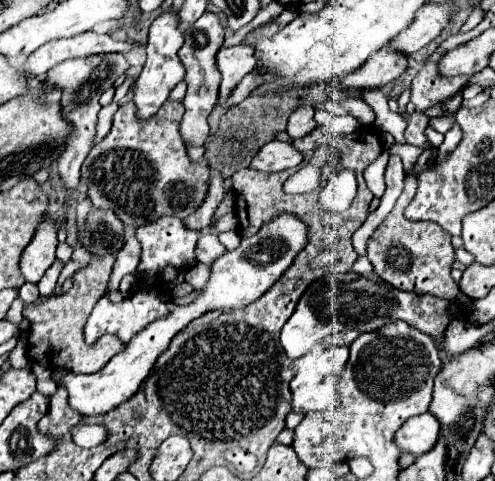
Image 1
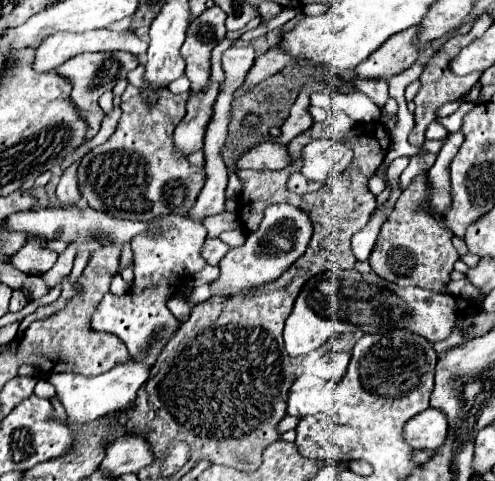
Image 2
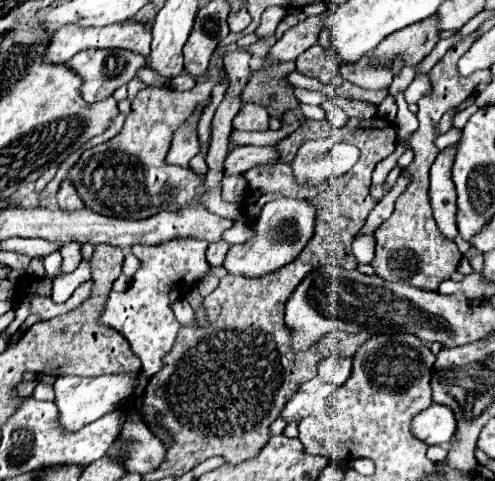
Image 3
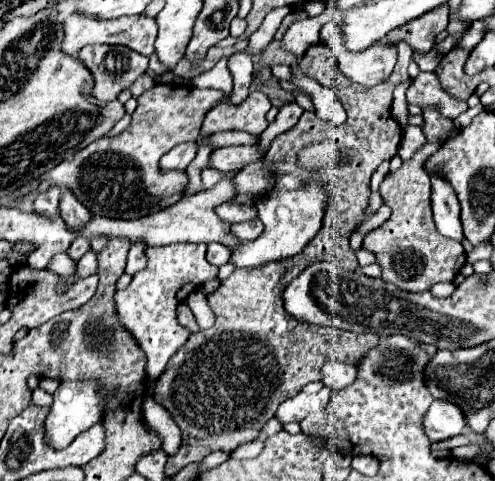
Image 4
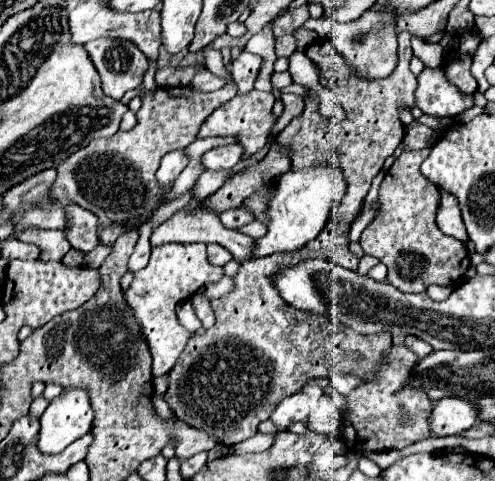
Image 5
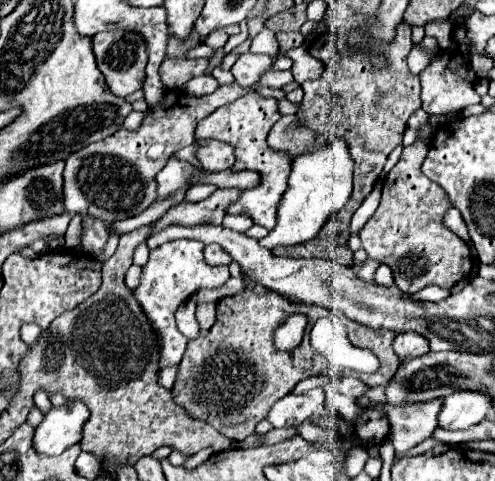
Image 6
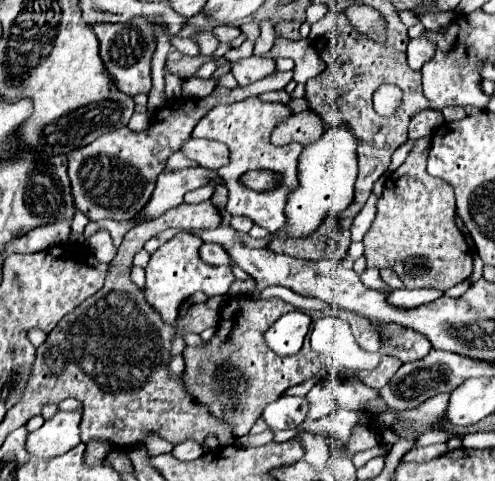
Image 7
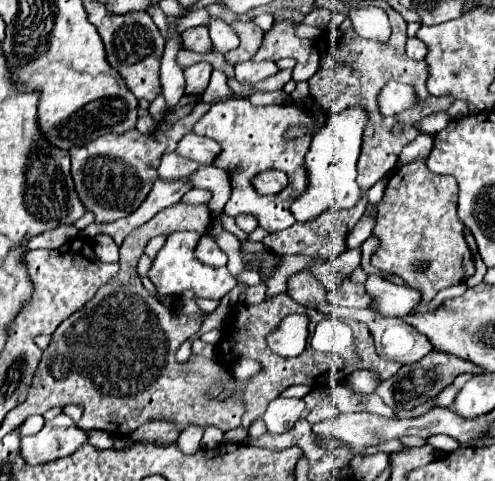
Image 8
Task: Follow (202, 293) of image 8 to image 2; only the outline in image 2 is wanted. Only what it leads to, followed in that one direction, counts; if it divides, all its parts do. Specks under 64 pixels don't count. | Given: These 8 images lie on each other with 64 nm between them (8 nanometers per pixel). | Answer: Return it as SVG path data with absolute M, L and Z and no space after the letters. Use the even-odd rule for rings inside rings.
M164 216L160 218L160 224L164 224L164 232L160 232L160 236L136 236L132 240L134 252L132 288L122 296L106 294L92 318L94 330L116 334L128 346L130 354L136 360L144 362L148 368L154 368L158 354L168 344L172 334L180 328L180 322L168 310L166 302L186 286L186 278L192 270L202 270L206 266L202 258L202 246L206 236L198 224L180 220L178 216ZM168 220L172 220L174 224L172 230L168 230ZM158 328L162 328L164 336L154 340L152 334Z

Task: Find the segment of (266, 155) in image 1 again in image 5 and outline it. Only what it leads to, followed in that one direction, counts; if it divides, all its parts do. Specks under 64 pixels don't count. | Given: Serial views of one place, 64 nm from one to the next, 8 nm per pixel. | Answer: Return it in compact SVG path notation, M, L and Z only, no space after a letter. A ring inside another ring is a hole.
M240 144L218 146L202 154L202 164L208 170L230 170L238 164L238 160L240 160Z

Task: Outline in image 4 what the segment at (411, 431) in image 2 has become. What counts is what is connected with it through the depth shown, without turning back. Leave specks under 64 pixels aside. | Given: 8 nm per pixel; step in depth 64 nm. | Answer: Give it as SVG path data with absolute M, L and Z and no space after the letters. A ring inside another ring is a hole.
M434 400L424 416L424 428L430 442L446 440L456 434L472 434L464 412L450 400Z

